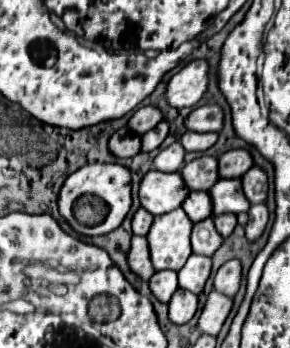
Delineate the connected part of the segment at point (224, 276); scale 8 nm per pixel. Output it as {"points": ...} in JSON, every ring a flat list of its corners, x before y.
{"points":[[228,260,216,272,214,288,222,290,226,296,234,298,234,294,240,288,240,278,242,278,242,274,240,274,240,262,238,260]]}

